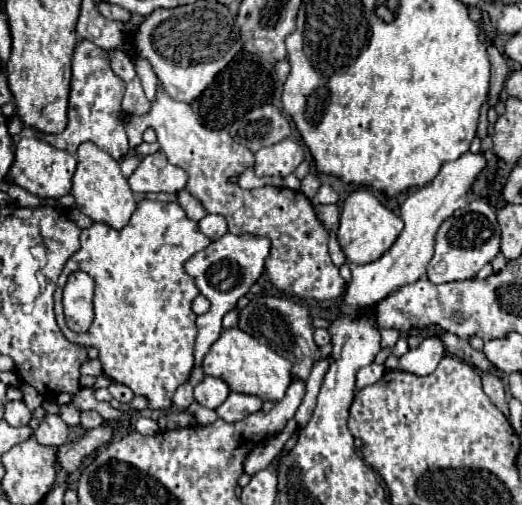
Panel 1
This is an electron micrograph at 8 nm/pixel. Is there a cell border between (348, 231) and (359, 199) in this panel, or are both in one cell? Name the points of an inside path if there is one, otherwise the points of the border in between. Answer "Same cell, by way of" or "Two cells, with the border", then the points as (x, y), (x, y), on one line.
Same cell, by way of (345, 224)

